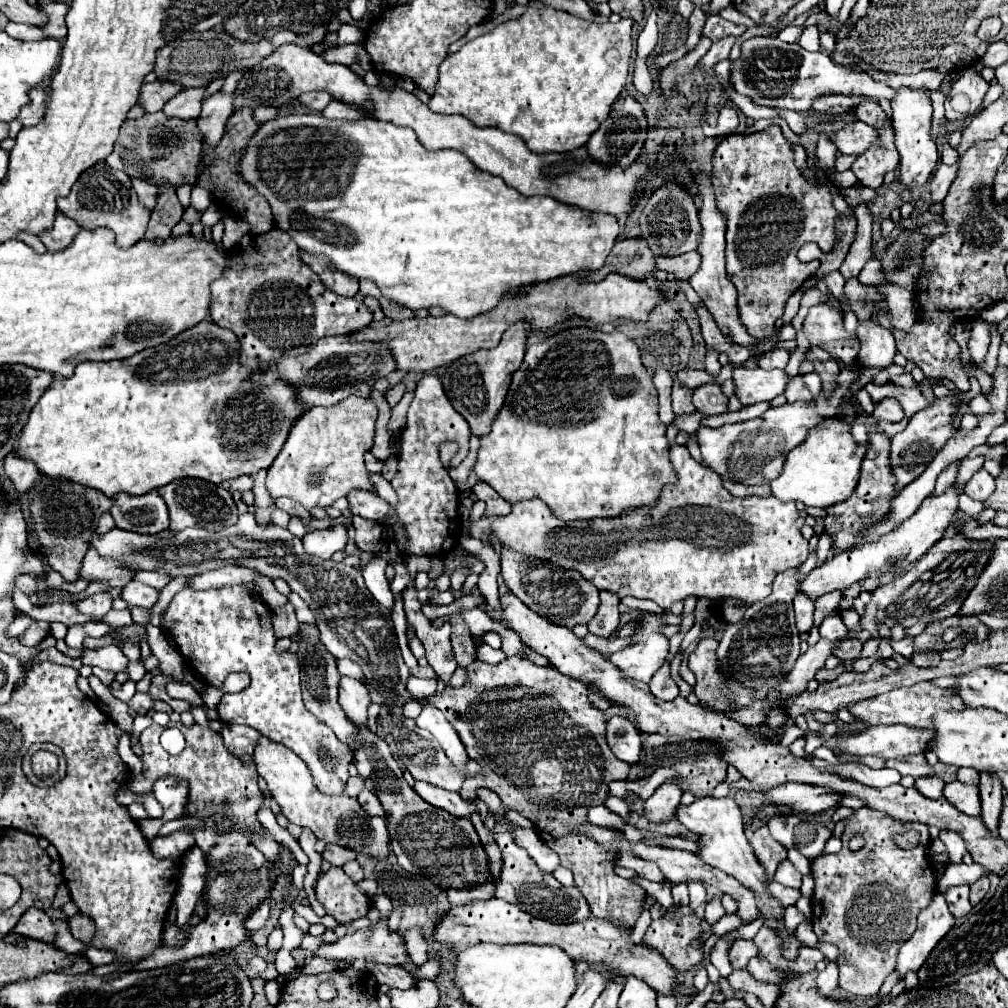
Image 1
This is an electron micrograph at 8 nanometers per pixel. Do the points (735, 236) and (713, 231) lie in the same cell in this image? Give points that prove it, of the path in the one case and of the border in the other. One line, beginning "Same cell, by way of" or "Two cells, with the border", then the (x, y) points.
Two cells, with the border (709, 174), (712, 186), (714, 187), (716, 206), (726, 217), (725, 269), (730, 282), (732, 282), (737, 290), (739, 316)

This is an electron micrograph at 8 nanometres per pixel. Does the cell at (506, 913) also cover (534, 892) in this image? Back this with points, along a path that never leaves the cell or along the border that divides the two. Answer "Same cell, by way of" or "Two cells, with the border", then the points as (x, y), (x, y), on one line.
Two cells, with the border (495, 897), (519, 906), (524, 912), (531, 914), (534, 918), (541, 918), (542, 920), (558, 924), (583, 922), (591, 917), (591, 915)

